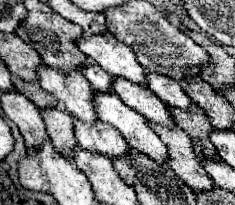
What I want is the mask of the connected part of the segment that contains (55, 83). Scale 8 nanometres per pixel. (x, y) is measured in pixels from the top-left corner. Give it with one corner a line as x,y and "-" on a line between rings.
46,64
38,66
38,80
40,86
54,94
58,100
66,104
66,110
80,118
82,122
96,122
96,112
92,102
92,88
88,80
84,80
82,72
56,72
56,68
48,68

